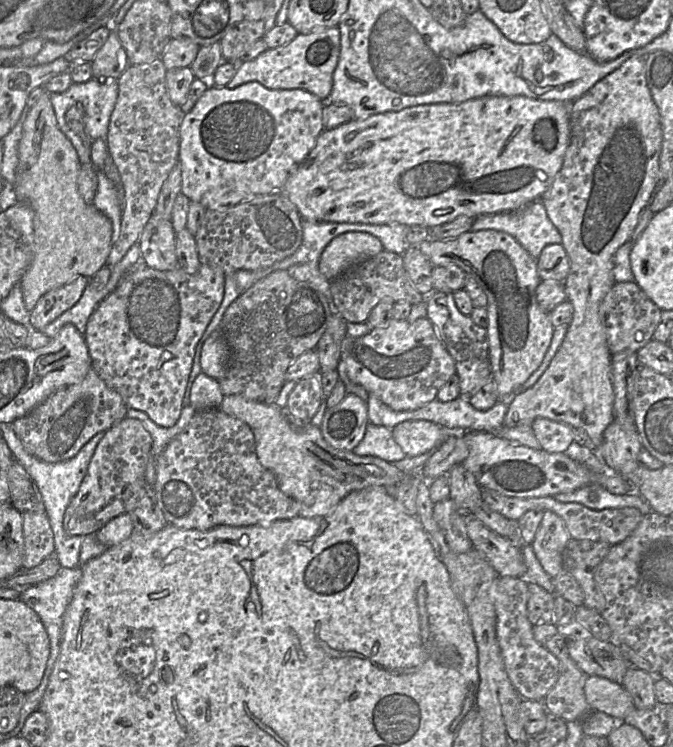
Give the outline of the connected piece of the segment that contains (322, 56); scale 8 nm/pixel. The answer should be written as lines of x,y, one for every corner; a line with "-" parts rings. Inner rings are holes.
338,26
318,29
307,34
297,34
288,44
268,48
253,60
238,63
237,71
226,85
230,89
256,81
272,90
303,89
328,102
333,85
333,72
340,54
340,30

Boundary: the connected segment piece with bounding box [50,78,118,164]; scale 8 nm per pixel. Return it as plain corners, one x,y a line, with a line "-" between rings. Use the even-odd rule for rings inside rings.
91,78
84,83
72,83
70,87
63,93
50,93
50,101
53,106
57,125
61,132
70,140
72,145
77,151
79,161
81,164
92,163
89,159
90,140
98,138
106,140
108,127
112,112
114,110
117,97
118,97
118,80
113,78
105,78
107,80
98,80
-
75,103
80,103
84,110
84,128
88,139
81,139
68,127
65,115
67,110
-
83,141
83,143
81,143

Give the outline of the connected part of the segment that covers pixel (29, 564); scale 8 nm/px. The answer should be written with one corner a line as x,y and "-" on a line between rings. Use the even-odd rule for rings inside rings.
25,512
23,519
24,558
22,568
34,568
54,553
54,536
46,512

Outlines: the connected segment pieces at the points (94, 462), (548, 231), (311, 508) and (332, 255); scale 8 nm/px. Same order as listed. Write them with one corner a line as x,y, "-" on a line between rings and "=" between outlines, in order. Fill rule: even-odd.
125,417
105,431
104,437
95,449
77,494
66,508
63,527
68,535
84,536
95,533
114,517
133,510
145,494
146,467
152,447
153,439
139,419
=
542,201
520,209
475,218
470,231
497,230
513,236
537,259
545,246
562,244
562,236
547,215
=
224,395
219,408
252,429
258,461
276,477
280,490
300,505
299,516
312,518
329,513
349,493
370,486
399,485
409,475
376,456
358,456
335,449
323,438
318,426
294,426
284,408
240,395
=
346,232
335,237
323,250
318,268
333,280
347,269
356,266
383,251
381,241
365,232

